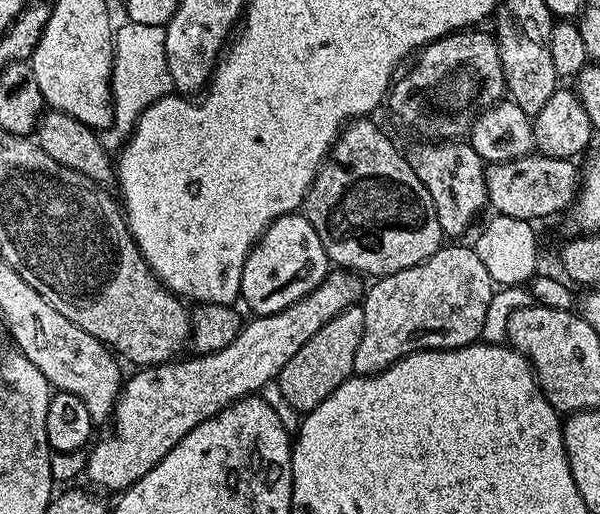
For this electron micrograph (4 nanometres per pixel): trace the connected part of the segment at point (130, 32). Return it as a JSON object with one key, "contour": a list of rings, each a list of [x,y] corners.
{"contour":[[[129,22],[123,23],[123,28],[120,27],[114,34],[114,65],[112,66],[112,78],[110,79],[110,95],[114,101],[114,123],[112,125],[113,131],[118,131],[123,138],[129,137],[134,131],[137,122],[142,117],[142,113],[147,108],[157,104],[159,100],[163,99],[167,95],[166,91],[171,91],[172,85],[170,82],[170,71],[168,70],[168,58],[166,57],[166,51],[164,50],[164,38],[166,37],[166,30],[163,26],[144,26],[143,24],[132,24]]]}

